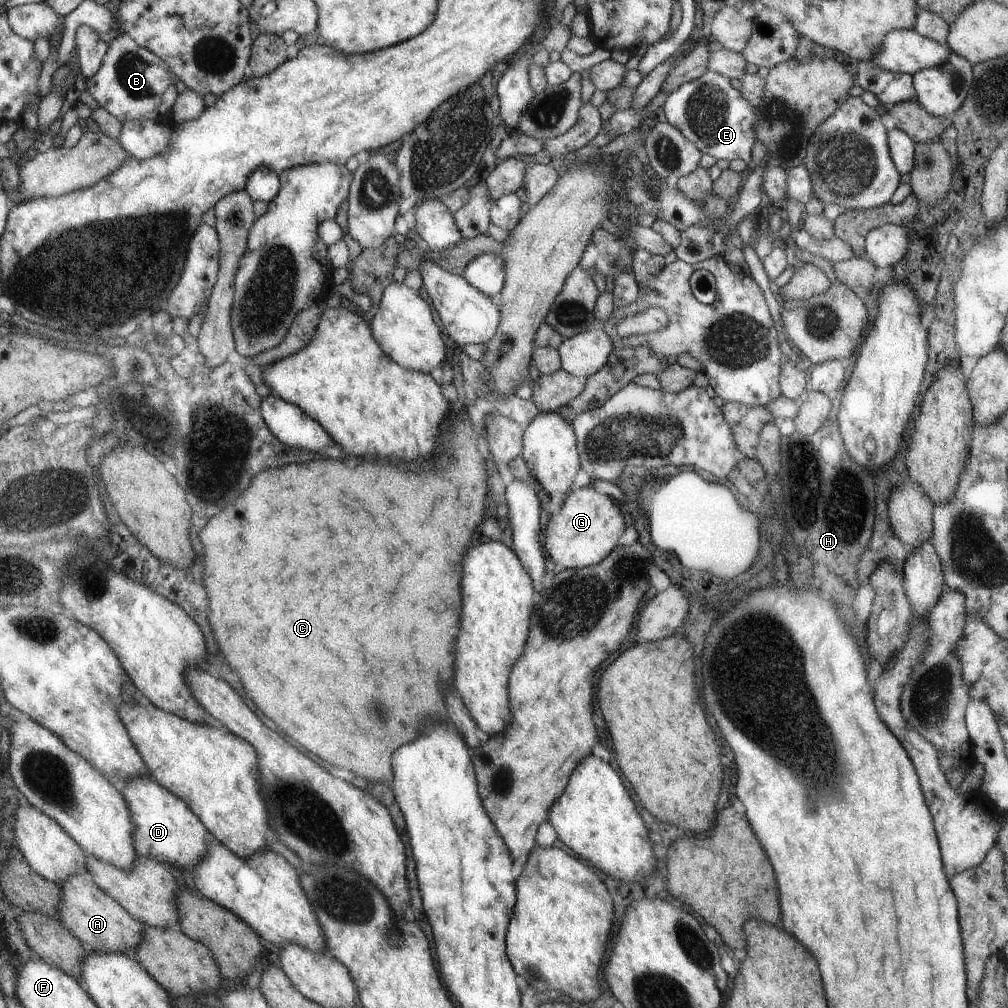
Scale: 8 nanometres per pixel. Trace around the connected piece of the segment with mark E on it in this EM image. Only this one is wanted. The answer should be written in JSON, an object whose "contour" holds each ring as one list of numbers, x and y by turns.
{"contour":[[705,71,699,78,683,82,667,95,662,105,663,116,670,125,680,129,701,154,728,161,739,159,747,164,758,119,758,113,753,114,747,101,729,86,729,78,716,71]]}

